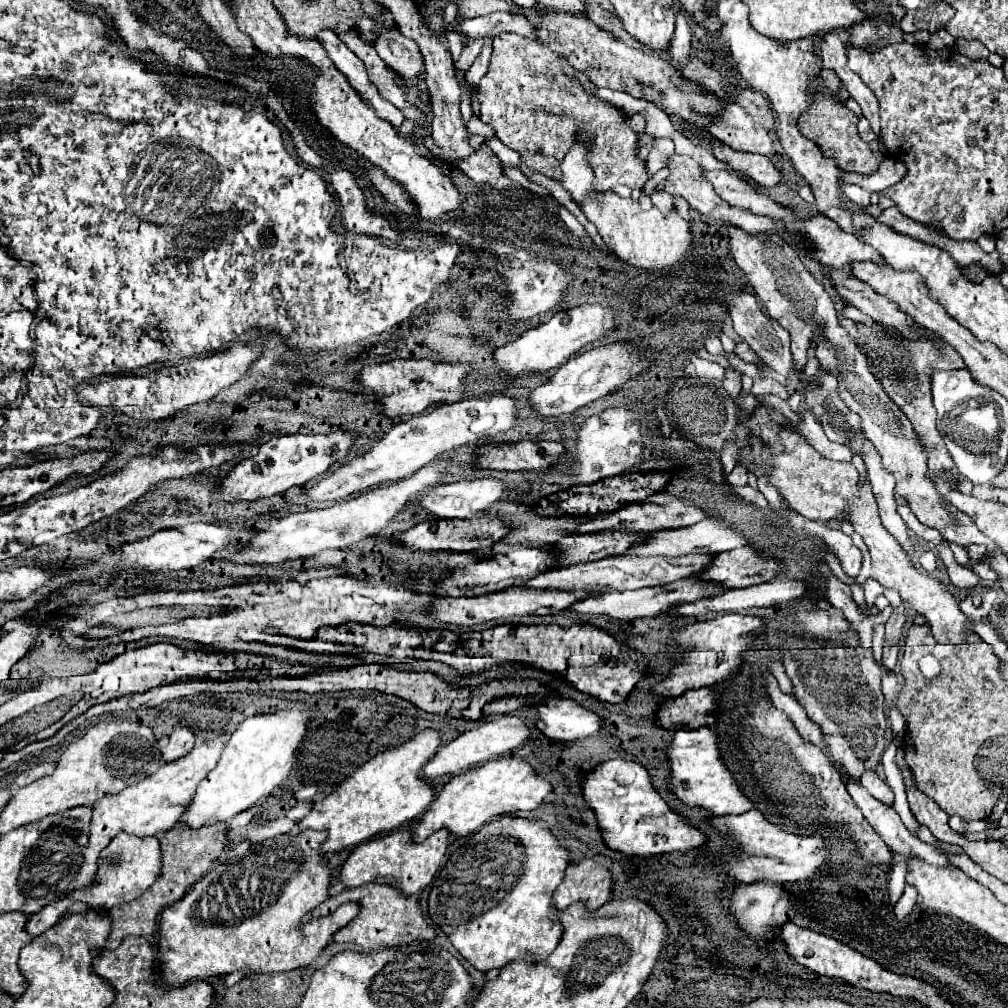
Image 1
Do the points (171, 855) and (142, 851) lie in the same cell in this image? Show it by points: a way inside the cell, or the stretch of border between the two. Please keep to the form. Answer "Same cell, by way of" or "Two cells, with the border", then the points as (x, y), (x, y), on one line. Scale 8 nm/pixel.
Two cells, with the border (144, 892), (147, 892), (148, 888), (151, 888), (152, 884), (156, 883), (156, 878), (158, 878), (158, 876), (160, 875), (161, 844), (159, 838)

